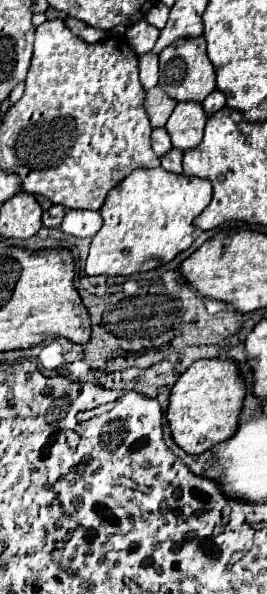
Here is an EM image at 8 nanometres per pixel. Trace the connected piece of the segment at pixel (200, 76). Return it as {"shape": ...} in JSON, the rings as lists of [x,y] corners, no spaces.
{"shape":[[[186,37],[184,41],[176,41],[176,45],[168,45],[160,51],[160,81],[158,85],[176,101],[204,101],[208,93],[216,89],[214,67],[206,55],[204,37]]]}

